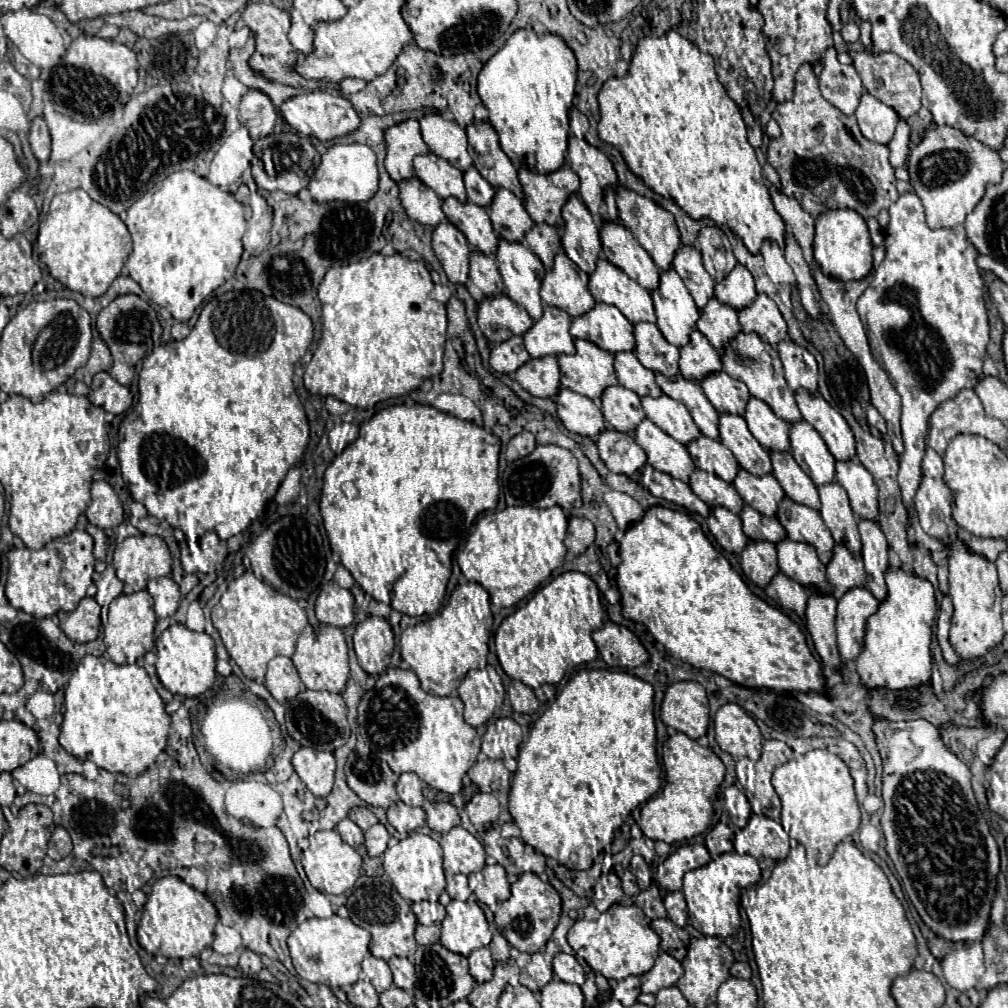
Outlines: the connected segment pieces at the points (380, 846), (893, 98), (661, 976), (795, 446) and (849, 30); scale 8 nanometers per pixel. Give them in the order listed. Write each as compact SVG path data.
M378 822L372 828L368 828L364 834L366 834L368 856L382 856L384 850L386 850L386 846L388 846L388 840L390 840L390 834L384 828L384 824Z
M850 52L854 58L854 68L858 72L858 76L862 78L864 88L878 98L880 102L884 102L886 106L894 108L900 118L908 118L912 114L916 114L920 110L920 94L922 94L922 86L920 86L920 76L918 72L900 56L886 52L886 54L872 54L872 52Z
M662 952L658 958L656 958L656 964L652 966L652 970L648 970L646 974L642 974L642 992L646 994L656 994L660 988L666 988L666 986L674 986L680 976L684 974L682 970L682 964L672 958L670 954Z
M806 420L790 424L790 454L816 486L834 480L836 460L822 436Z
M856 22L844 24L842 36L844 36L844 40L846 40L848 44L850 44L850 42L858 42L858 40L860 40L860 28L858 28L858 24L856 24Z

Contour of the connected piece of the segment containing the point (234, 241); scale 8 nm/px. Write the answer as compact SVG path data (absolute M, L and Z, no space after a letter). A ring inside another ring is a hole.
M192 170L174 172L162 184L148 190L128 208L124 222L134 242L134 250L126 260L128 274L154 304L166 308L178 322L188 322L204 298L234 276L242 256L242 236L246 232L244 206L230 192L220 190Z

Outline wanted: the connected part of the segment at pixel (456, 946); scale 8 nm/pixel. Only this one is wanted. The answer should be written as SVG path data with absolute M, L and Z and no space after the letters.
M452 900L446 906L446 918L442 920L442 946L468 956L476 948L488 946L492 940L492 932L488 928L486 916L482 908L470 900L470 902L460 902Z

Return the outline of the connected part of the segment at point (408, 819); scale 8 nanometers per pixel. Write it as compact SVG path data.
M396 802L388 808L388 822L400 834L410 834L412 830L426 824L426 812L422 808L414 808L404 802Z

